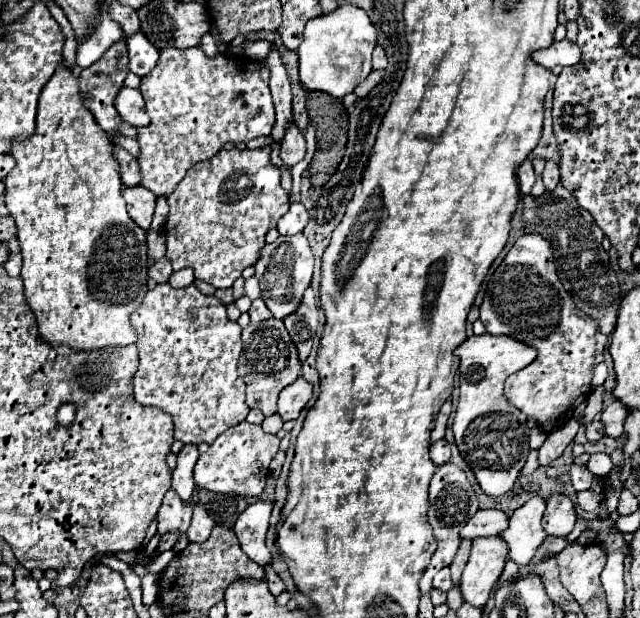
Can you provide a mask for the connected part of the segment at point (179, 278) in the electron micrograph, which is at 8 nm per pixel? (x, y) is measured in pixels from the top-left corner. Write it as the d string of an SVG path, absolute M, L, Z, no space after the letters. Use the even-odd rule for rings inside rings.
M187 267L187 269L181 269L181 271L173 271L167 281L169 281L171 287L187 287L195 281L195 275L193 275L193 269Z

